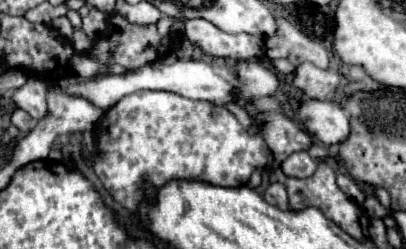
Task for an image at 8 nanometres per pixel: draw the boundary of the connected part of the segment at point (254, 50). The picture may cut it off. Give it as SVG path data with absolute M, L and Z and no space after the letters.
M202 18L188 20L184 34L194 46L198 46L204 54L210 54L214 58L250 60L254 56L256 58L262 56L264 40L260 36L250 36L250 34L234 34L232 36Z

